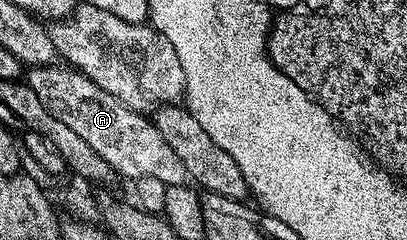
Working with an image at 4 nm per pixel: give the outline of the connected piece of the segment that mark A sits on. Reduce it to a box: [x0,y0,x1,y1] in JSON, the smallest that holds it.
[27,63,189,186]

